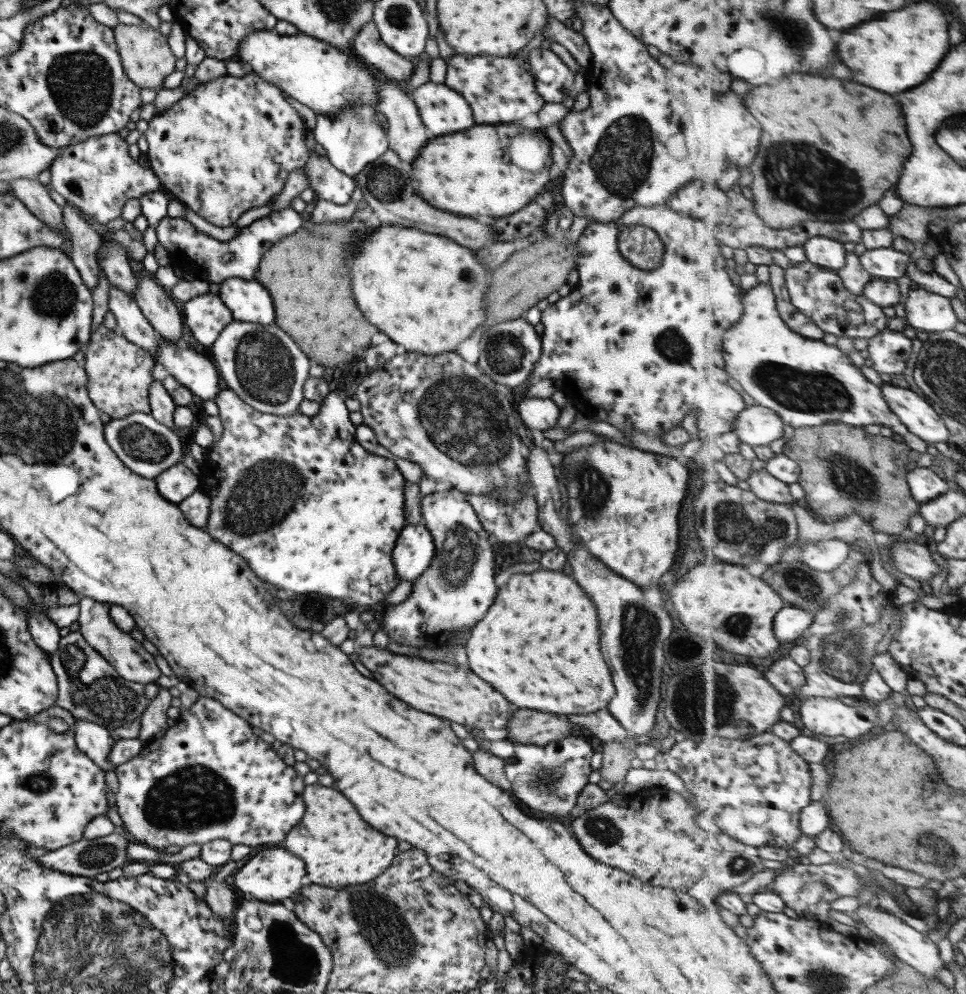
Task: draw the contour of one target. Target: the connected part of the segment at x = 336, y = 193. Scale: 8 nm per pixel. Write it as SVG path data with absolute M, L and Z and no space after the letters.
M307 129L305 146L309 150L309 158L302 168L309 179L309 188L318 199L333 204L348 204L349 196L353 194L353 178L331 166L325 156L317 156L313 150L315 143L311 131Z

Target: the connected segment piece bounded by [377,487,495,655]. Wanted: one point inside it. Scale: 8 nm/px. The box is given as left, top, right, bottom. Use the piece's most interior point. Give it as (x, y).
(453, 593)

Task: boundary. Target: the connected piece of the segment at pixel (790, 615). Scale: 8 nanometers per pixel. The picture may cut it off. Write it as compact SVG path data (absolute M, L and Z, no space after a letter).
M796 605L786 606L777 613L777 640L791 642L808 636L807 630L814 622L814 613Z

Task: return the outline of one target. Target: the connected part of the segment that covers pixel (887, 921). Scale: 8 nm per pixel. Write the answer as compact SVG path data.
M875 902L861 905L859 910L856 911L855 916L875 933L877 937L885 940L885 942L889 944L889 948L895 952L899 961L903 961L915 967L923 976L927 975L931 976L931 978L939 978L937 973L941 968L945 968L946 964L943 963L941 956L939 956L939 948L937 948L936 942L933 942L928 935L922 934L919 930L915 930L915 928L911 928L911 926L903 922L901 918L897 918L897 916L878 907Z

